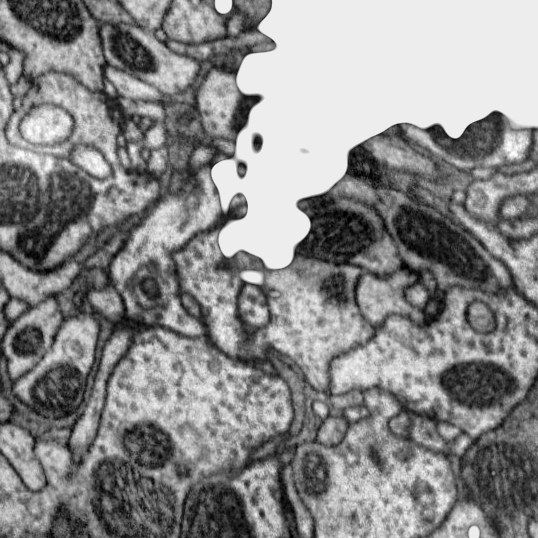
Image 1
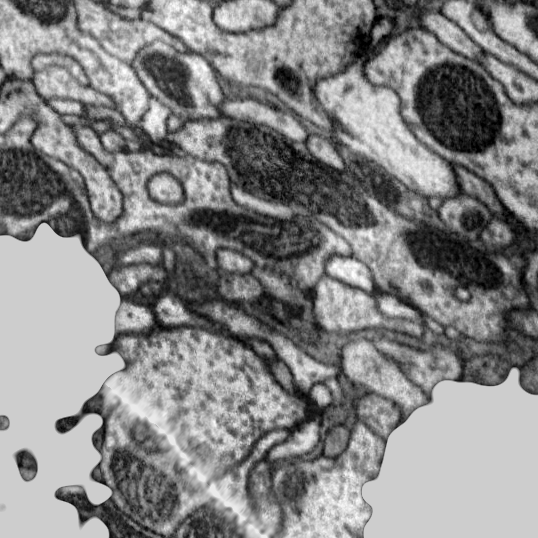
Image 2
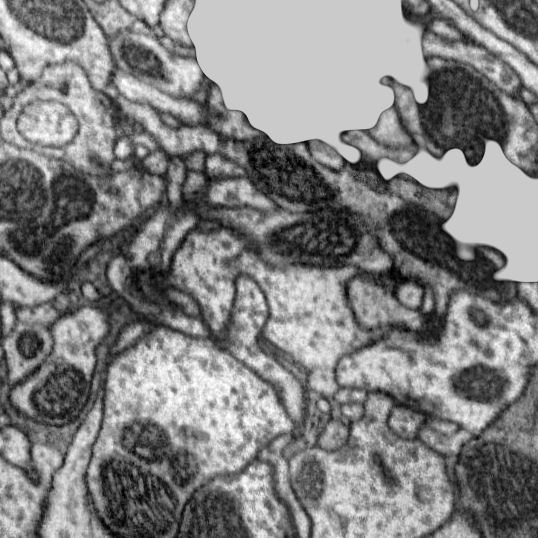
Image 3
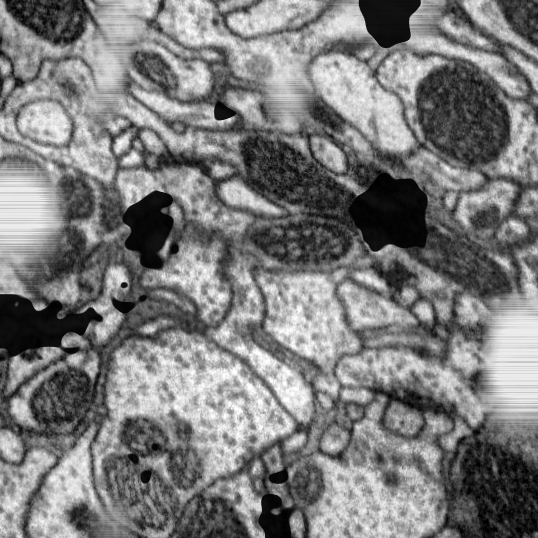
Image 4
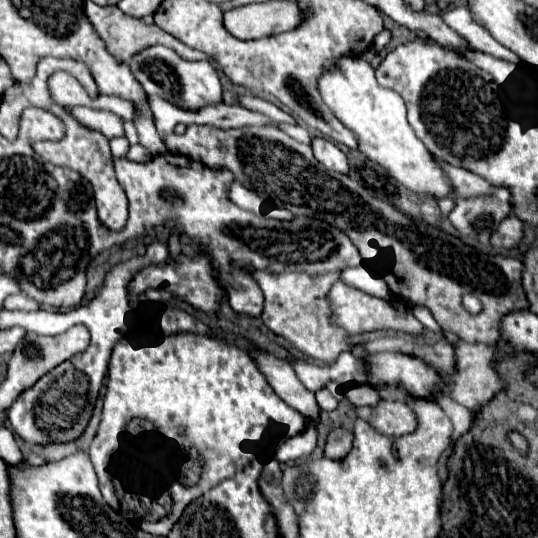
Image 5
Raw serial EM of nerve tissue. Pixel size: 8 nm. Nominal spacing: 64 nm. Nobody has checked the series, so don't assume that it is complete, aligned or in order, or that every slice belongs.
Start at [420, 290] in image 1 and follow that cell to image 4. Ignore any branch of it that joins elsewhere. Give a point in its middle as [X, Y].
[406, 296]

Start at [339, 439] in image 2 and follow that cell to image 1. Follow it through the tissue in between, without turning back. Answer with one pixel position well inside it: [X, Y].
[332, 433]

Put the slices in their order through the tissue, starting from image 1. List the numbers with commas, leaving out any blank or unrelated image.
1, 3, 4, 5, 2

